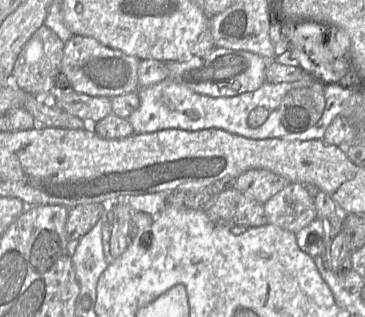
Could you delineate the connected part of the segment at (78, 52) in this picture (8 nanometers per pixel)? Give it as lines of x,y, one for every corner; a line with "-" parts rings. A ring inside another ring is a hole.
72,36
64,46
61,73
76,92
94,97
111,98
139,89
139,62
139,58
107,47
92,37

